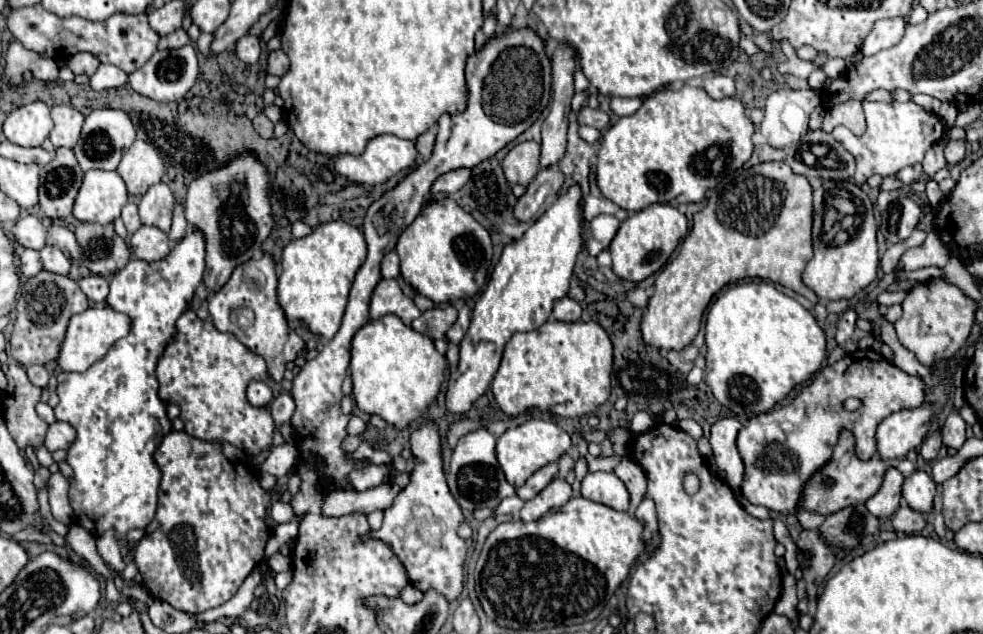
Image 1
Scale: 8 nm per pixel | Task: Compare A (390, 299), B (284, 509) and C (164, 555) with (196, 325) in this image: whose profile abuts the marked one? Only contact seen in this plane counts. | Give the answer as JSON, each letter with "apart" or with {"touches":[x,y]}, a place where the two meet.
{"A":"apart","B":"apart","C":{"touches":[200,439]}}

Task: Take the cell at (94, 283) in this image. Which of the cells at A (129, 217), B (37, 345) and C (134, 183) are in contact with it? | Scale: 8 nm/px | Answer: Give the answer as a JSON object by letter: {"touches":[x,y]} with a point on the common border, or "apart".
{"A":"apart","B":{"touches":[83,292]},"C":"apart"}

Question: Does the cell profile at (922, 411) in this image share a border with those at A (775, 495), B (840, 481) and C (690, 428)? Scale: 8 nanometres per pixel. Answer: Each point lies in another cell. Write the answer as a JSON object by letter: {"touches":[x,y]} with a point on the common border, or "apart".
{"A":{"touches":[887,416]},"B":{"touches":[883,459]},"C":"apart"}

